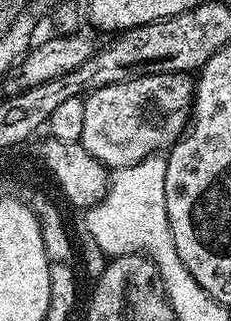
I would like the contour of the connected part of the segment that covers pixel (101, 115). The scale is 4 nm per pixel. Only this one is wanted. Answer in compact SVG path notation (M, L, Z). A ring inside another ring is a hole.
M143 73L139 77L128 77L126 81L92 90L84 98L83 135L80 143L109 171L126 169L143 159L168 151L188 130L194 92L194 78L187 73Z

